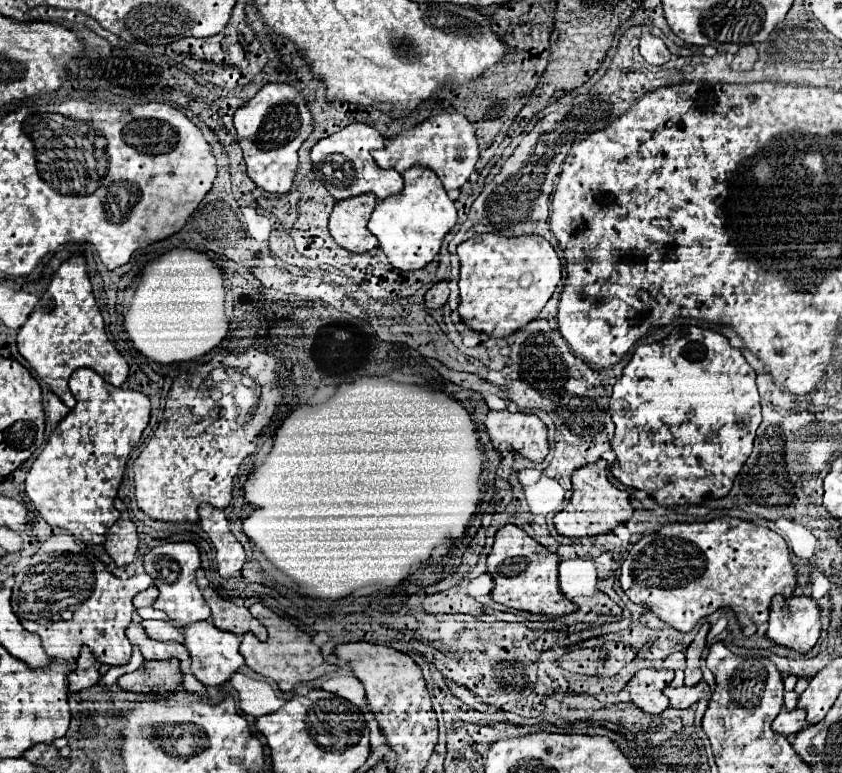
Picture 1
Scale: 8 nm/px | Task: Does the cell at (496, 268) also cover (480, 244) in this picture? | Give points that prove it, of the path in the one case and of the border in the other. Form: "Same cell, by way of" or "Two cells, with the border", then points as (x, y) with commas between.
Same cell, by way of (490, 256)

